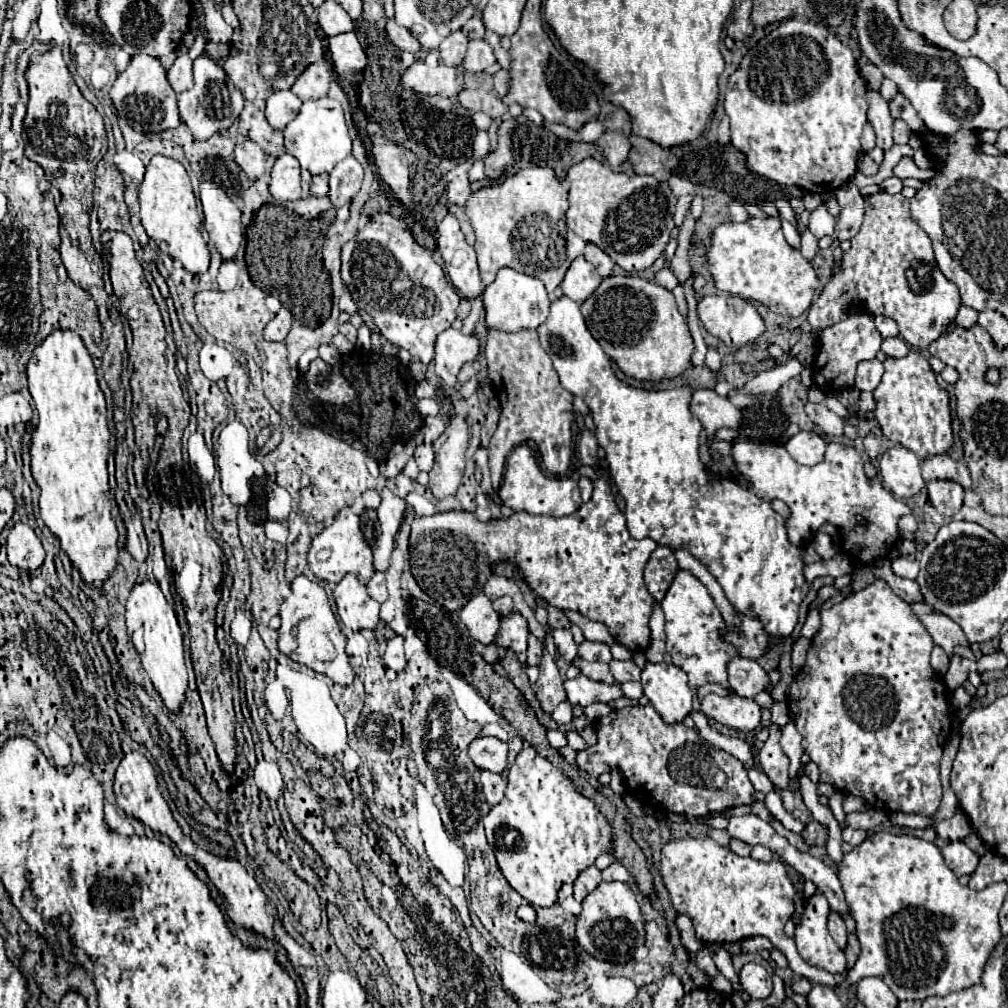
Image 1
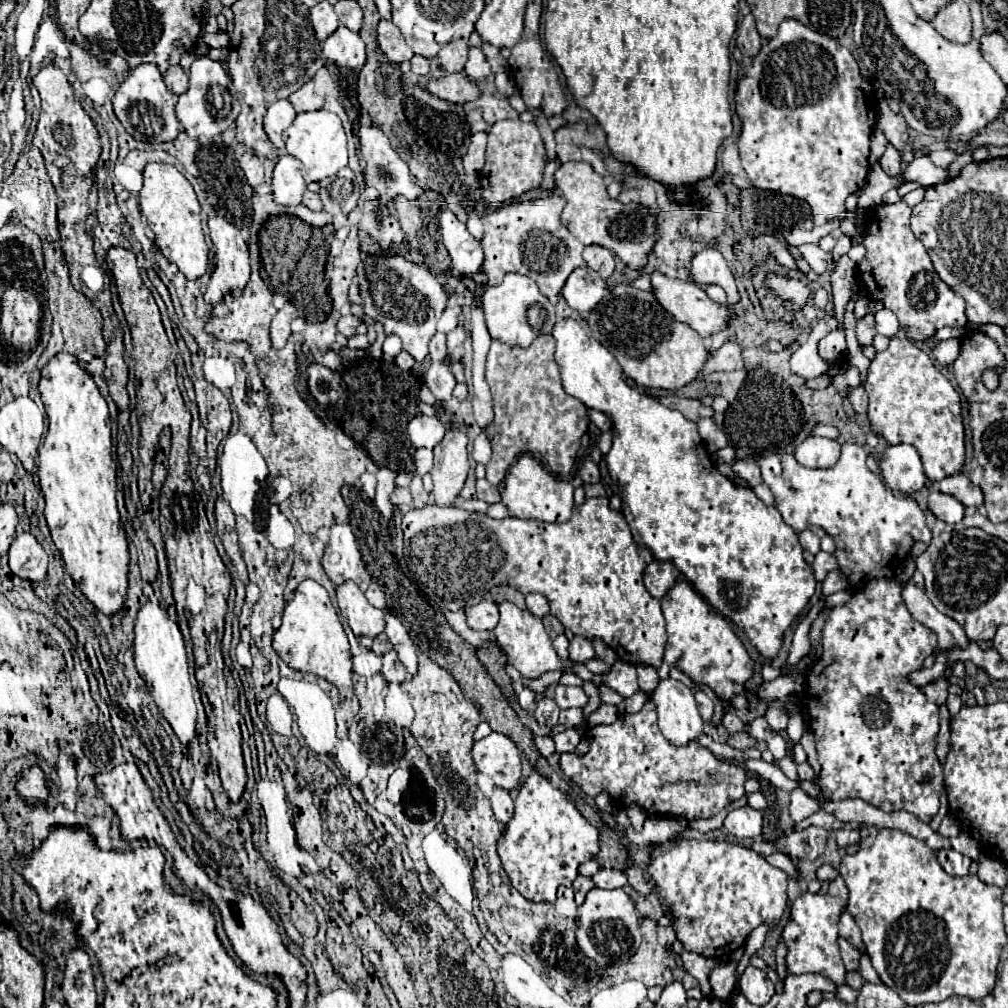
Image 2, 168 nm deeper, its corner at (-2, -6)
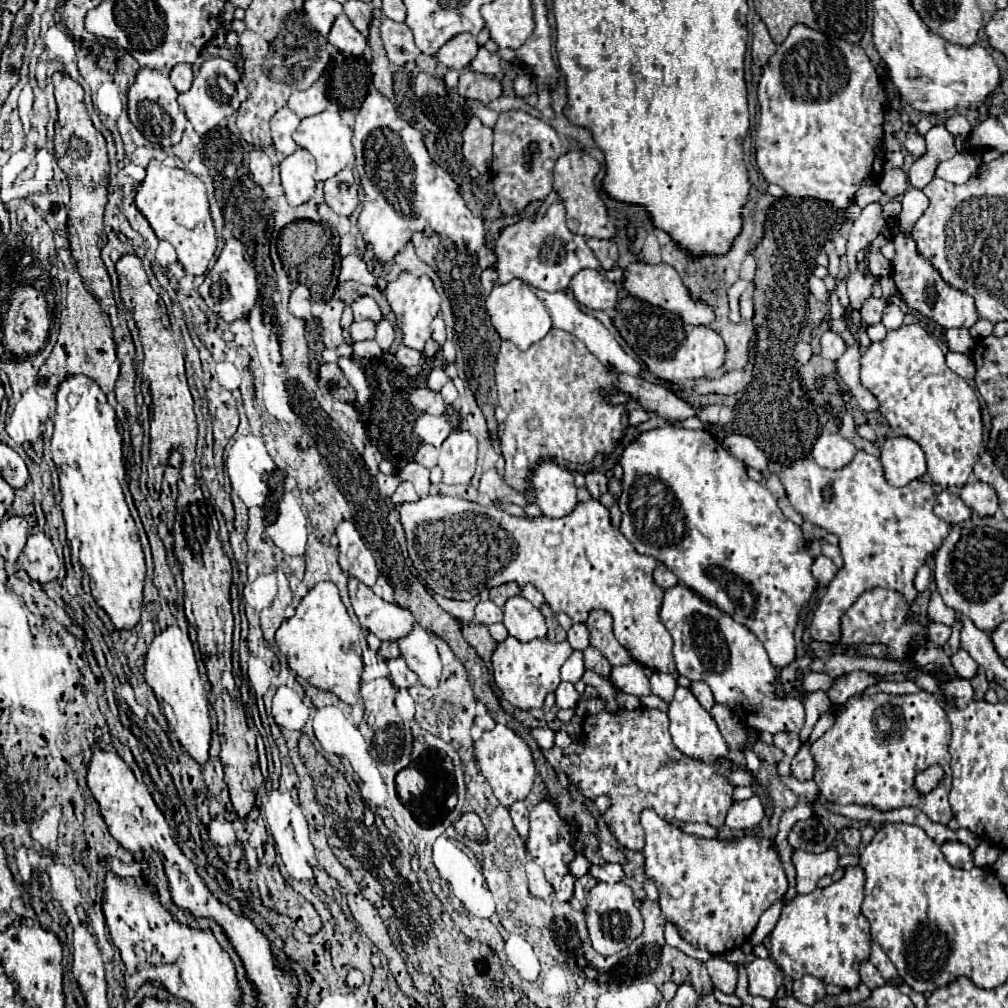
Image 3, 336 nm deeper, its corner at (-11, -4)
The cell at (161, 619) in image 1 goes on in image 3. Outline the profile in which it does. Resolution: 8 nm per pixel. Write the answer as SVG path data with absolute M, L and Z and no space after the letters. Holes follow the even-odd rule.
M176 624L164 628L152 640L146 654L146 670L144 678L154 690L162 712L168 714L168 726L180 740L182 748L198 762L204 764L208 760L210 748L210 716L208 716L208 696L204 684L198 674L194 648L186 632L182 632Z

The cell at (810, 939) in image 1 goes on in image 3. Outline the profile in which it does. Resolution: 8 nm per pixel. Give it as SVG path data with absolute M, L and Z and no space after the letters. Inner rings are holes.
M860 866L846 868L844 876L828 888L816 888L806 896L796 896L782 908L780 920L770 934L774 962L794 980L812 974L844 990L856 988L860 984L858 966L870 956L870 926L860 912L862 900L864 874Z

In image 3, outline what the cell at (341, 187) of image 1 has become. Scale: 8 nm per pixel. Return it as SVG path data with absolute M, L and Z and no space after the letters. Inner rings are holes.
M350 168L324 182L326 204L340 216L350 216L358 206L358 184Z

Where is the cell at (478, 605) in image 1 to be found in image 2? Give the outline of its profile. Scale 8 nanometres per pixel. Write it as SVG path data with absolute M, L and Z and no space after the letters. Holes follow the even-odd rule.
M481 600L477 606L467 608L467 624L473 630L493 630L497 622L499 622L499 612L493 600Z

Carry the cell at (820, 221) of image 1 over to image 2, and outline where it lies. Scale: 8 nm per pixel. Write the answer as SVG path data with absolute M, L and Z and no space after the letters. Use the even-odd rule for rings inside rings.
M797 20L781 22L779 34L775 38L771 38L761 48L761 52L753 58L753 64L747 70L747 74L739 80L735 100L737 100L737 114L739 114L741 122L743 122L741 138L739 138L739 156L741 156L743 170L747 172L747 176L749 176L749 180L751 180L751 184L755 188L773 190L773 192L789 194L789 196L795 196L795 198L803 198L813 210L812 220L814 225L820 226L825 222L829 222L829 220L833 220L839 212L843 212L845 210L845 198L865 186L865 178L867 178L867 172L869 172L869 160L867 160L869 158L869 136L871 136L871 130L873 130L873 122L871 122L871 106L873 106L873 102L871 102L871 86L861 76L853 54L845 46L841 46L835 38L829 38L829 36L819 34L819 32L813 32L807 26L803 26L801 22L797 22Z

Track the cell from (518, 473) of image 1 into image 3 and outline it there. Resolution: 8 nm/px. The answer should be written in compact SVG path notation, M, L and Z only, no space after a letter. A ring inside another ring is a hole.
M544 460L536 466L530 486L536 496L536 506L548 518L568 516L578 504L574 474L552 460Z

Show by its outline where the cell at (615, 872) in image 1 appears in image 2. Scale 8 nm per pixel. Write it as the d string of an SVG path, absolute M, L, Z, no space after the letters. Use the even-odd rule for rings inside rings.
M601 868L595 876L593 876L593 882L597 888L621 888L621 886L627 886L627 876L621 872L621 870L607 870L607 868Z

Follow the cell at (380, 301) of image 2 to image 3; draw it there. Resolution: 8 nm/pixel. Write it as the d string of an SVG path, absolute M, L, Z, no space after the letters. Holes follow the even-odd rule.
M400 272L400 276L392 282L388 282L388 286L382 290L392 312L396 314L396 324L398 328L404 332L404 338L402 338L402 344L422 352L426 342L430 340L432 336L432 330L430 330L430 324L432 320L438 316L440 312L440 294L438 290L434 288L430 276L414 276L410 272Z

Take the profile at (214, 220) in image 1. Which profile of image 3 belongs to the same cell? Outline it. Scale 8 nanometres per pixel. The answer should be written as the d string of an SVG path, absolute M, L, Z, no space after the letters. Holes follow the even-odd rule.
M230 236L220 252L220 258L216 260L214 268L206 274L202 286L198 288L200 296L204 298L204 302L208 304L208 308L216 314L220 314L226 322L234 322L242 316L246 316L256 298L258 298L258 282L256 282L256 268L254 268L254 260L248 254L248 248L242 240L238 240L236 236Z

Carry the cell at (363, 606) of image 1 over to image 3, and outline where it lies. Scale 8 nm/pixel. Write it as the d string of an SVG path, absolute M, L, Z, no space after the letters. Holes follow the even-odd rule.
M348 578L348 592L352 608L364 630L376 634L380 640L398 640L402 634L410 632L410 626L414 624L410 610L384 602L358 578Z

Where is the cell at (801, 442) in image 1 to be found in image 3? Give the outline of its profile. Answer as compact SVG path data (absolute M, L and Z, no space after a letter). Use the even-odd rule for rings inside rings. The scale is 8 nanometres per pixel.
M822 434L812 448L812 458L818 466L838 470L846 466L856 454L856 448L852 442L848 442L840 434Z

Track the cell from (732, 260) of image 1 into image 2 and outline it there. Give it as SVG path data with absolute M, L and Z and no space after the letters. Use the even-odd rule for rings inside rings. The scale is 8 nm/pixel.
M779 274L767 276L767 288L775 290L775 294L781 296L793 310L799 310L809 296L809 288L807 288L805 282L791 280L791 278L785 278L785 276L779 276Z

